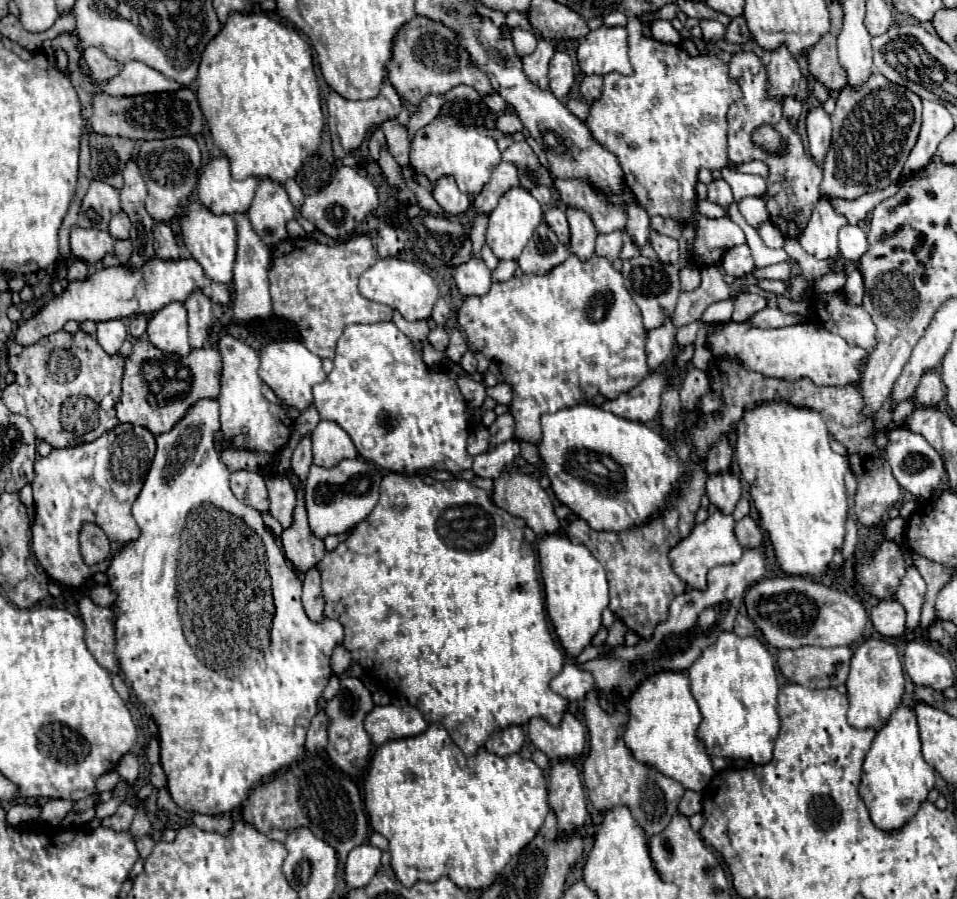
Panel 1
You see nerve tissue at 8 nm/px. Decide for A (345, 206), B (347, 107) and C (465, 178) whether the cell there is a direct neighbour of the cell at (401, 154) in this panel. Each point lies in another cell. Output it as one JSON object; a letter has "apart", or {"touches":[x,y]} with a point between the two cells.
{"A":"apart","B":{"touches":[387,120]},"C":{"touches":[409,155]}}

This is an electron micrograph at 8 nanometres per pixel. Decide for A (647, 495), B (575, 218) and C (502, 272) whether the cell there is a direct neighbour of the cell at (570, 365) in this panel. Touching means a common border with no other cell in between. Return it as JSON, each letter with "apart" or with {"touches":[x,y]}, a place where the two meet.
{"A":{"touches":[556,412]},"B":{"touches":[580,258]},"C":{"touches":[503,280]}}

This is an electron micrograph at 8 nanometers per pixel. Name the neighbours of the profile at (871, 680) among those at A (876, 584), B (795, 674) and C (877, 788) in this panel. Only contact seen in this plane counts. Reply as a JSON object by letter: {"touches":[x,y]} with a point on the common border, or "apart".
{"A":"apart","B":{"touches":[848,668]},"C":{"touches":[889,718]}}

